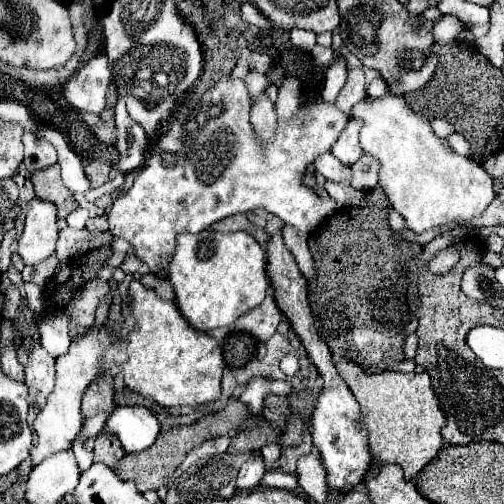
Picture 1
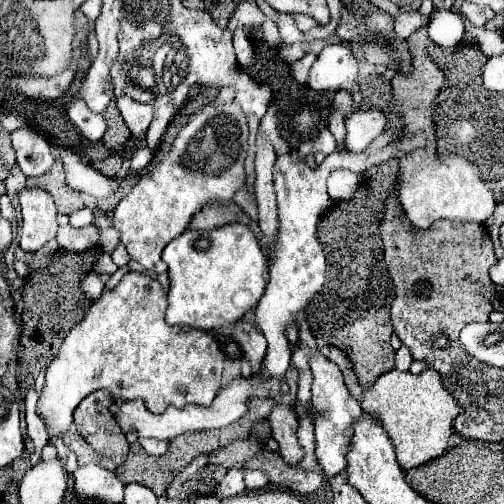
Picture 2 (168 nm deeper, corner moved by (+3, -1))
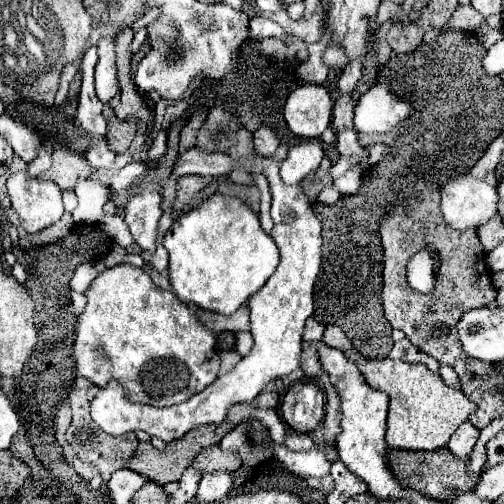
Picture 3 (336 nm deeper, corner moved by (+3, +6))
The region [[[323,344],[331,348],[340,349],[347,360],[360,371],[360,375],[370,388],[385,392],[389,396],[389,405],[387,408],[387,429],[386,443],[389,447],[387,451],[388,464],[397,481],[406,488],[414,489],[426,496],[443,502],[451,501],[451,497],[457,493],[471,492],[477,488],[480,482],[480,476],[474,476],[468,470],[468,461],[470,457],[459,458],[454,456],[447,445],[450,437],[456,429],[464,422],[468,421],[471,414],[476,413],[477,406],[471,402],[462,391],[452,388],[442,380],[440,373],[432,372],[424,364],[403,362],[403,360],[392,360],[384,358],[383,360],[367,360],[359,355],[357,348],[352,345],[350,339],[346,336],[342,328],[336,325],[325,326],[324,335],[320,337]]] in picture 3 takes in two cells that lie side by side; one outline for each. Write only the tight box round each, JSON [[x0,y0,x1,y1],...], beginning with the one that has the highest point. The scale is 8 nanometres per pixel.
[[320,325,477,451],[387,447,480,502]]

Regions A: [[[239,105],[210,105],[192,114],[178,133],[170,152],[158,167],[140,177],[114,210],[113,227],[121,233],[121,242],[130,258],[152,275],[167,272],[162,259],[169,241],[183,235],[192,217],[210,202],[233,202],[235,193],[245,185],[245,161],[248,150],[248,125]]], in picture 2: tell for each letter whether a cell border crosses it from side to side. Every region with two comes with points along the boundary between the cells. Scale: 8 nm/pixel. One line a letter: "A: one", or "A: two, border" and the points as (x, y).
A: one

